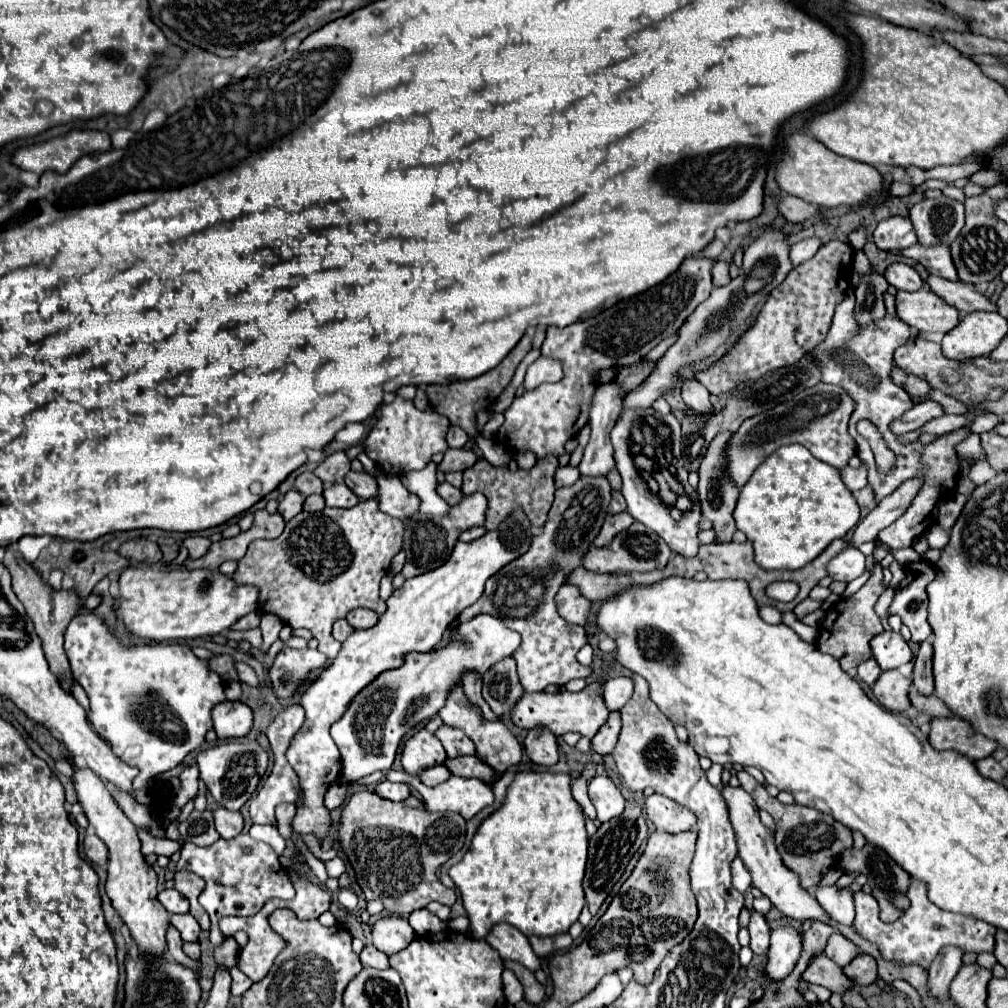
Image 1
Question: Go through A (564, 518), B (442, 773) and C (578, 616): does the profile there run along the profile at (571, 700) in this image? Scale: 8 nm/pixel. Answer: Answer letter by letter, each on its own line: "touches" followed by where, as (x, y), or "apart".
A: touches (535, 692)
B: apart
C: apart

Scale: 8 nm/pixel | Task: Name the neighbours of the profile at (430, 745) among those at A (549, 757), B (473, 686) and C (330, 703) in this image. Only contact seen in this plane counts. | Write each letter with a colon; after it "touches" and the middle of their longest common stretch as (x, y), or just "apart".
A: apart
B: apart
C: apart

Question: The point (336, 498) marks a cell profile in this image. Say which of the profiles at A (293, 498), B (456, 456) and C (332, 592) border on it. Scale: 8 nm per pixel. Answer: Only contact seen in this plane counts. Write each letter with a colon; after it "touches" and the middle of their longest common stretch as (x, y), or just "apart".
A: apart
B: apart
C: touches (343, 508)

